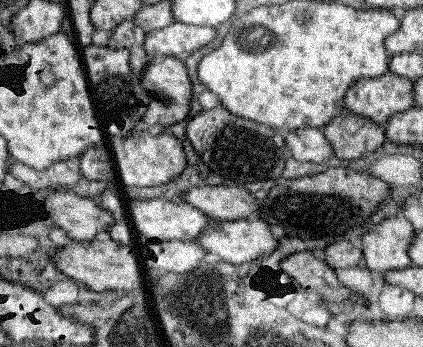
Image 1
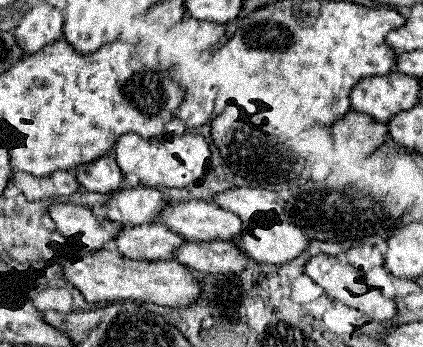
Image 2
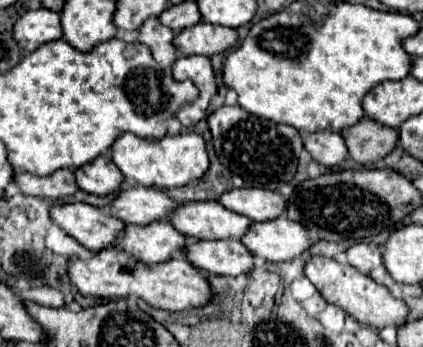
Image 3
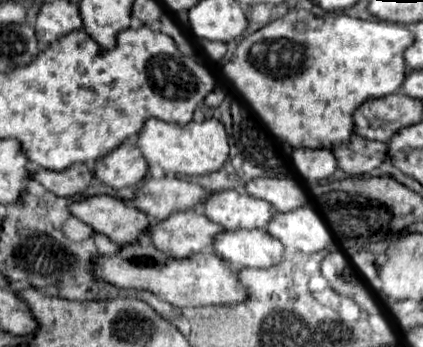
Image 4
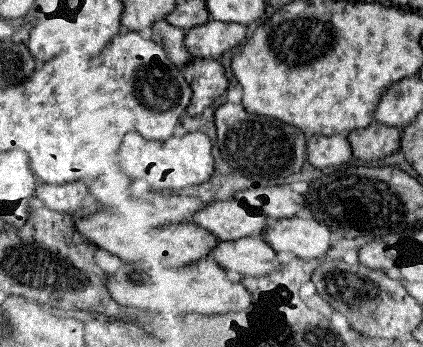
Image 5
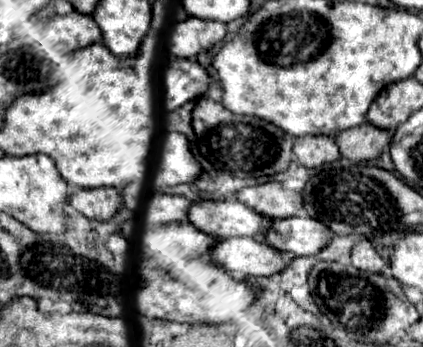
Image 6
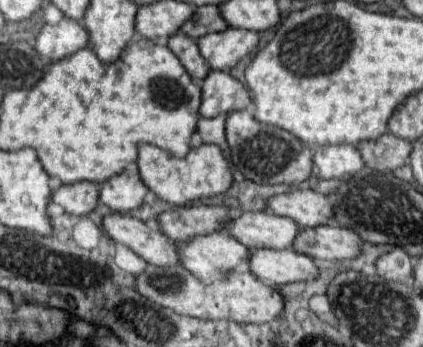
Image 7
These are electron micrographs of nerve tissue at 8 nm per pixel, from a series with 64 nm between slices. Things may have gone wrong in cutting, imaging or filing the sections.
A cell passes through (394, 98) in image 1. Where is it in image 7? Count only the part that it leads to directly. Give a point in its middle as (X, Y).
(412, 123)

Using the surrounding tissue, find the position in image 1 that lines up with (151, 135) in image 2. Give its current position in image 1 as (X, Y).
(128, 137)

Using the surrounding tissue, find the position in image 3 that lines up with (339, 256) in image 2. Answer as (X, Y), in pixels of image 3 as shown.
(332, 253)

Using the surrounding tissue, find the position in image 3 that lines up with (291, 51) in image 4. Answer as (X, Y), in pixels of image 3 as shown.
(307, 38)

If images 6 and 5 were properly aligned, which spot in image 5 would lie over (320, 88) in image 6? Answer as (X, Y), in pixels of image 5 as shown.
(334, 90)

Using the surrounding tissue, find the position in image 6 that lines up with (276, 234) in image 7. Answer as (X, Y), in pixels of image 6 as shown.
(259, 227)

